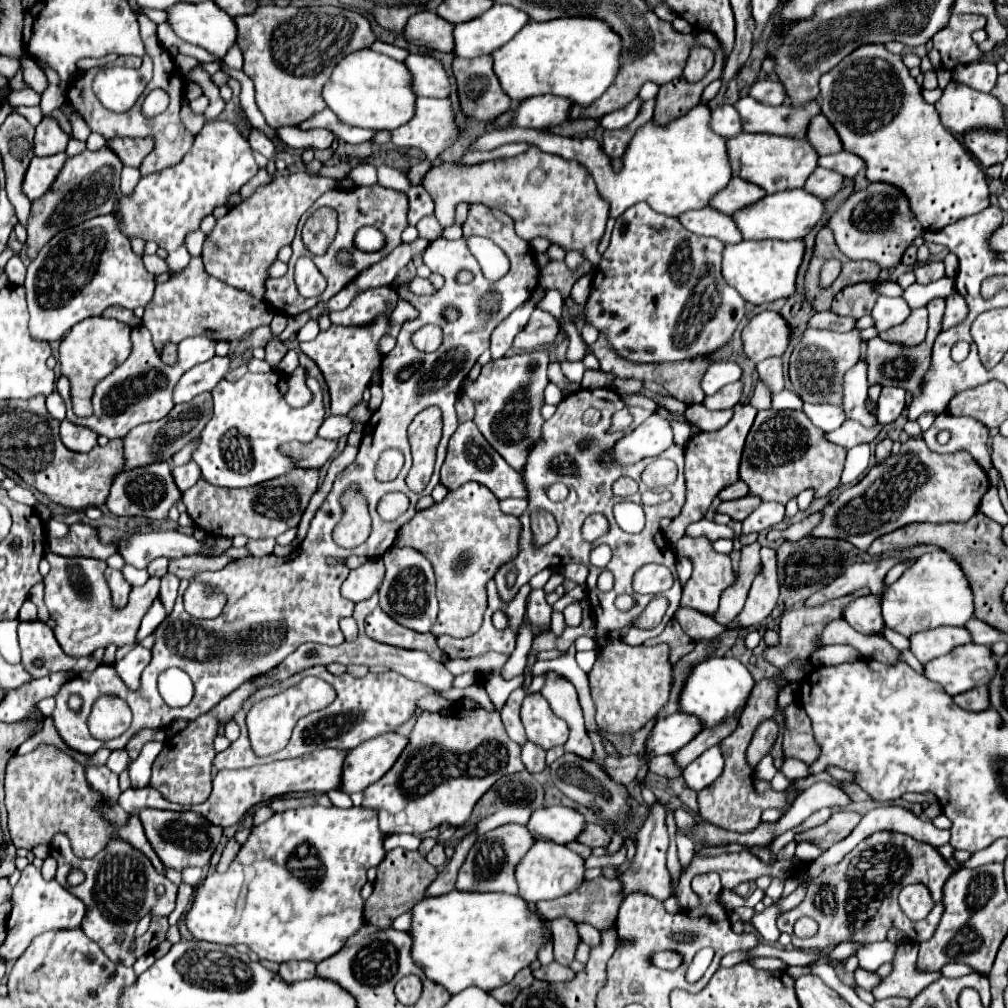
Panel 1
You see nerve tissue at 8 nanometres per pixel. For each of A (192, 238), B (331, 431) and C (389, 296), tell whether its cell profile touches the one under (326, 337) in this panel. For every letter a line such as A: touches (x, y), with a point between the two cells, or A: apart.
A: apart
B: touches (339, 415)
C: touches (361, 325)

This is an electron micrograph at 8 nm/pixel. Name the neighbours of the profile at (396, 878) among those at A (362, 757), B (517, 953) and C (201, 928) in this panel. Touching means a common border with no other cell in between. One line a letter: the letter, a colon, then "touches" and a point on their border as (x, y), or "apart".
A: apart
B: touches (416, 902)
C: touches (363, 913)

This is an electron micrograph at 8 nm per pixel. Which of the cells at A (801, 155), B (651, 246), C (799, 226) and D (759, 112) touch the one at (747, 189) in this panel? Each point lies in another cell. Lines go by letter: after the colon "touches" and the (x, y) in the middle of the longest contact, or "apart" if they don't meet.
A: touches (750, 182)
B: apart
C: touches (748, 204)
D: apart

